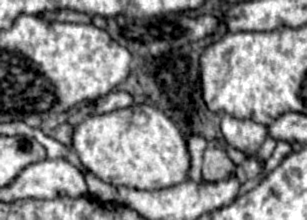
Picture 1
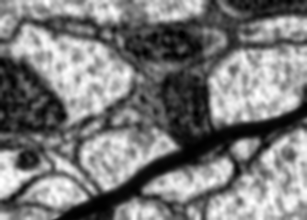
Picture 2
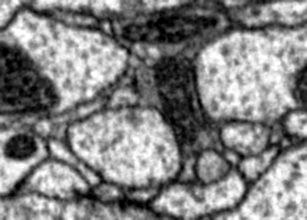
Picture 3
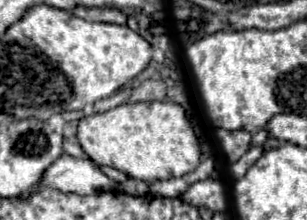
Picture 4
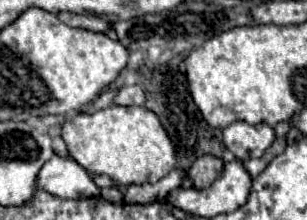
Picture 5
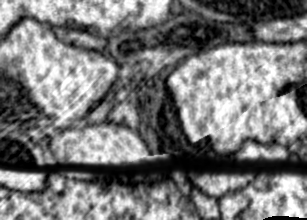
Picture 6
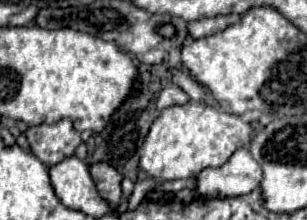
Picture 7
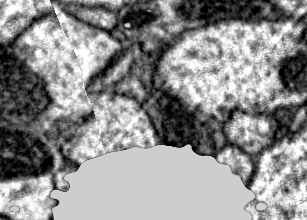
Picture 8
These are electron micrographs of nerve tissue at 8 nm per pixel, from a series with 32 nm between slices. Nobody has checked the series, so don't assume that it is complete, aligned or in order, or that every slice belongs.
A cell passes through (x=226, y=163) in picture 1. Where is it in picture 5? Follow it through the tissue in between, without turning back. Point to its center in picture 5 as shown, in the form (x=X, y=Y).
(x=204, y=173)

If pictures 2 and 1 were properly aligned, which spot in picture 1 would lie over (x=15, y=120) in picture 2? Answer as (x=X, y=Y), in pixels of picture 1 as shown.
(x=8, y=103)

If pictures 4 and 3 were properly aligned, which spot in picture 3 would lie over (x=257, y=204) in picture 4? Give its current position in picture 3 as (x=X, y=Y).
(x=277, y=199)

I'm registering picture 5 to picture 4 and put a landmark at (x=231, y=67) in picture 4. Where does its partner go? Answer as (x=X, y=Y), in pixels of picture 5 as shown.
(x=252, y=62)

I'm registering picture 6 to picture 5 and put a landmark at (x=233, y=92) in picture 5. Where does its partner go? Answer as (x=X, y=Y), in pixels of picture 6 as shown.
(x=225, y=114)

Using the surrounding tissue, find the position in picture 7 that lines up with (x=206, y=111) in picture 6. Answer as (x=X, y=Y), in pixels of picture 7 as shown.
(x=91, y=89)

